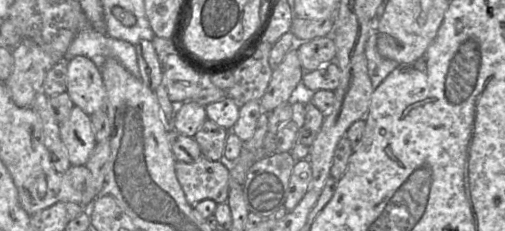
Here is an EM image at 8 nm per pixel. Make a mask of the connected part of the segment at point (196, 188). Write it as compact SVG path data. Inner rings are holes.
M204 156L193 163L176 161L175 173L188 203L196 206L205 199L217 204L226 203L230 191L229 164L225 160L212 161Z

